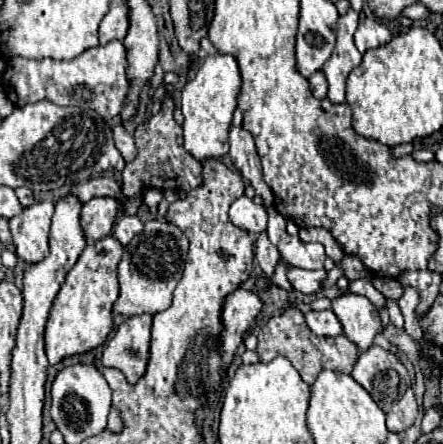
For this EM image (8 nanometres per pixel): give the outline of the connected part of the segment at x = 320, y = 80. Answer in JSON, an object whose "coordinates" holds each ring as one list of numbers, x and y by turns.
{"coordinates":[[316,71,314,75,310,75,310,87,312,87,312,93,314,97,318,99,324,99,326,97,326,89,328,89,328,83,326,83,326,77,322,71]]}

